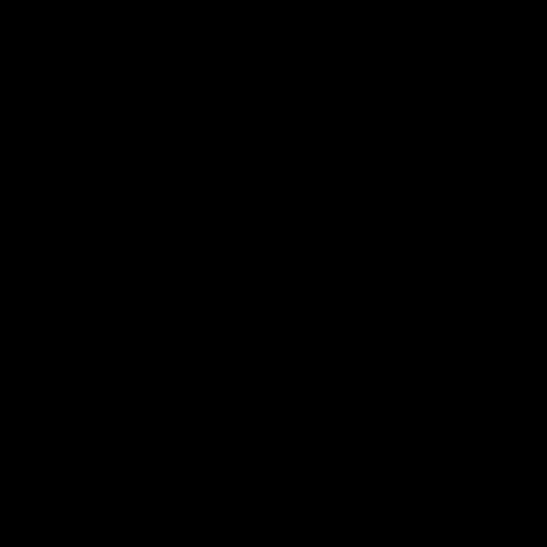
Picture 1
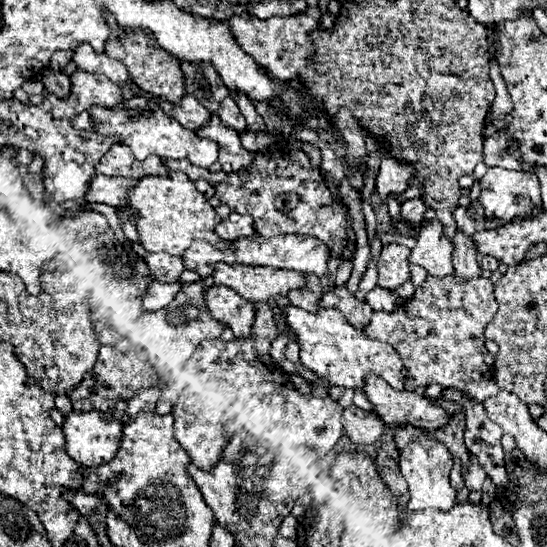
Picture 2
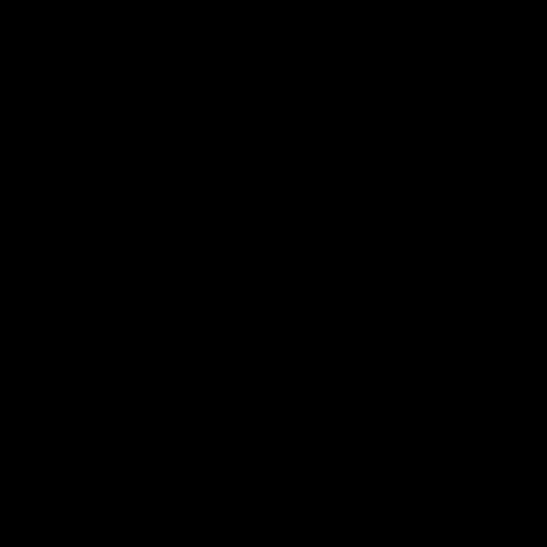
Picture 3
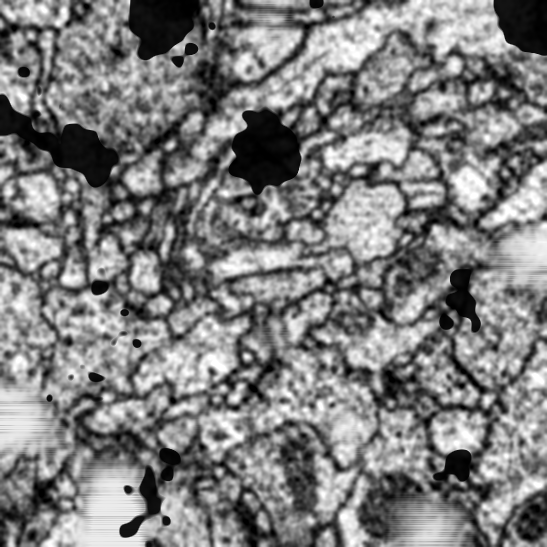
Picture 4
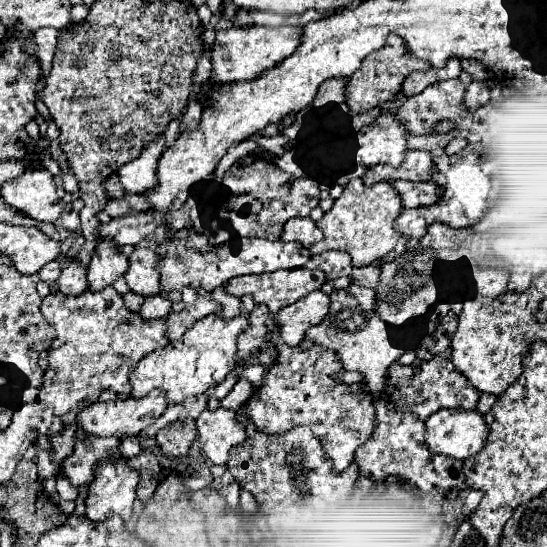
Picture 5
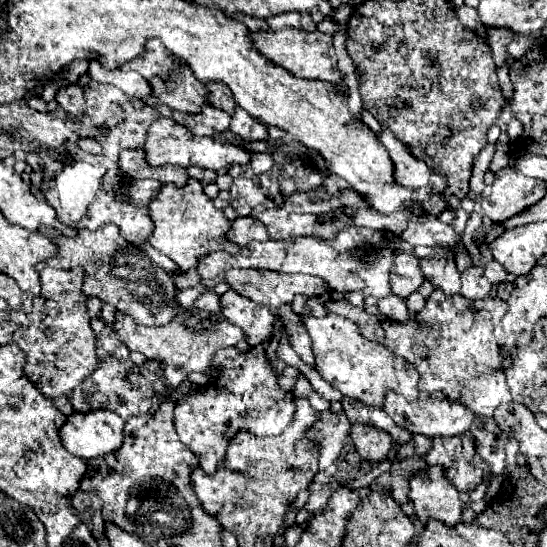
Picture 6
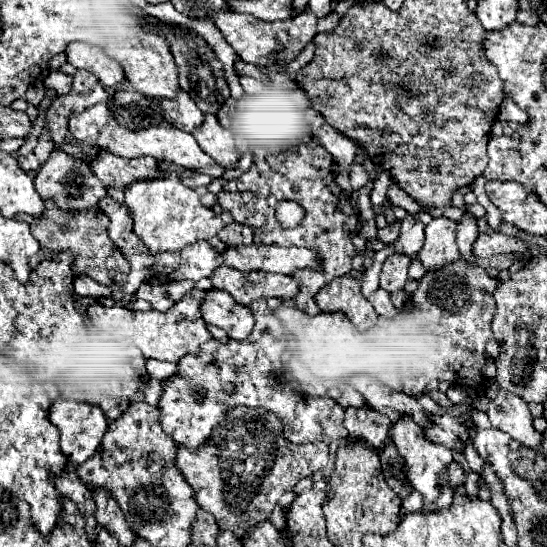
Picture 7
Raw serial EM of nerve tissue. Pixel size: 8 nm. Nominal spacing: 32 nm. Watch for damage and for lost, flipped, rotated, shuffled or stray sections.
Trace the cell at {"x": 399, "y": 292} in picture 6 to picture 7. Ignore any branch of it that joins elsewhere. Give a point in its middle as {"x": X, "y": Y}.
{"x": 394, "y": 275}

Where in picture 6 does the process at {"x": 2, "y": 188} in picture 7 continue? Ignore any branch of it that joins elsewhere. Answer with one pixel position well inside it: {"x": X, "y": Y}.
{"x": 22, "y": 208}

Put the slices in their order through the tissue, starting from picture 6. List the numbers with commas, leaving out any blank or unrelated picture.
6, 5, 4, 2, 7

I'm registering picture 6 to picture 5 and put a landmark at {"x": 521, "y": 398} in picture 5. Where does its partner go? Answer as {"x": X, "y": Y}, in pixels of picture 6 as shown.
{"x": 25, "y": 398}

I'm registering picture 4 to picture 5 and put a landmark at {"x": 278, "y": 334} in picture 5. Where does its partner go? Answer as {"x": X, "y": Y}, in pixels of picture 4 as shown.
{"x": 278, "y": 334}

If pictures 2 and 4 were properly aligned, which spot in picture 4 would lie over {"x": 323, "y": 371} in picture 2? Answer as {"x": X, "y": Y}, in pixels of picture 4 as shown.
{"x": 217, "y": 377}

